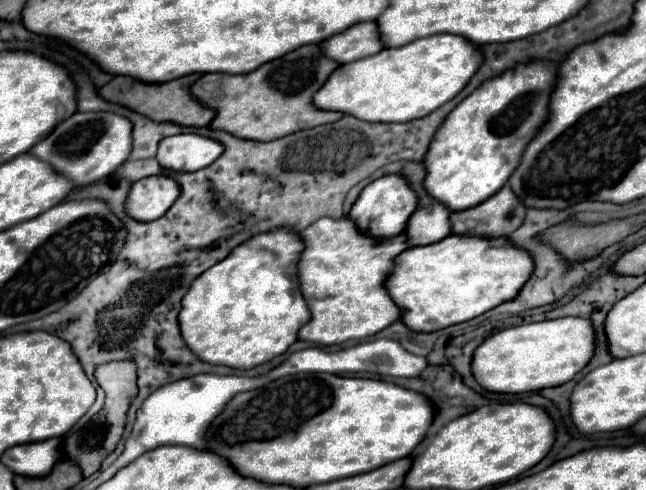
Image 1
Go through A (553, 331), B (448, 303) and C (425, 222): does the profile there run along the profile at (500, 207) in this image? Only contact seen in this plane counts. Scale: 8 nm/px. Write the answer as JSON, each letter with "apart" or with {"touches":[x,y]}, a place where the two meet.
{"A":"apart","B":{"touches":[479,235]},"C":{"touches":[450,222]}}

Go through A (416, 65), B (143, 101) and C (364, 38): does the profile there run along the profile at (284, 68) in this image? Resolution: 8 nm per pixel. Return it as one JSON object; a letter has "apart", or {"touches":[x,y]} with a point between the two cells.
{"A":{"touches":[317,90]},"B":{"touches":[199,101]},"C":{"touches":[326,56]}}

